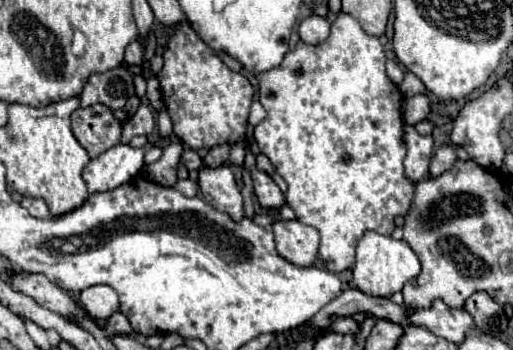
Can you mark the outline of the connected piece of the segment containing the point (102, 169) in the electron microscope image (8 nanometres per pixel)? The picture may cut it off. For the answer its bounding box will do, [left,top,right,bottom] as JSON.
[82,143,152,193]

